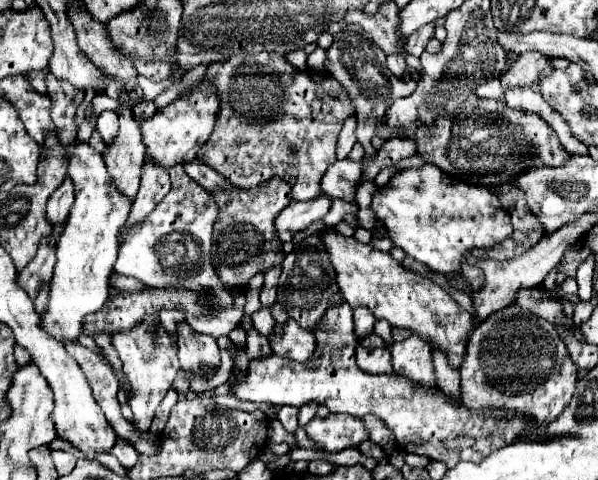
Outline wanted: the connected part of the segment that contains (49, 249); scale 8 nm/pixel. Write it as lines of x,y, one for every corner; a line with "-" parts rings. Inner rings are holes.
66,221
54,225
52,235
42,239
42,245
38,247
34,259
28,263
28,271
24,269
20,273
20,285
24,285
26,293
30,293
32,299
36,299
36,293
38,293
42,281
52,279
52,271
56,265
56,243
58,243
58,237
62,235
64,227
66,227

